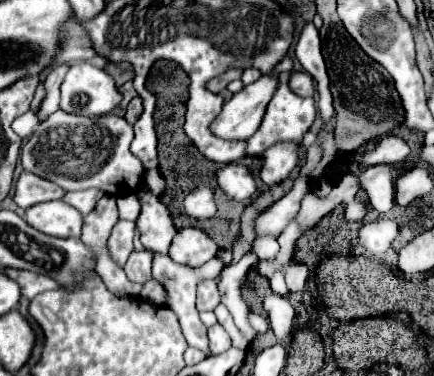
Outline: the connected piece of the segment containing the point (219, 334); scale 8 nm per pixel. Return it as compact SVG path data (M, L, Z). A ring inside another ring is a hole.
M217 323L213 327L209 327L209 347L211 347L213 355L219 355L231 347L231 339L229 339L227 331Z

